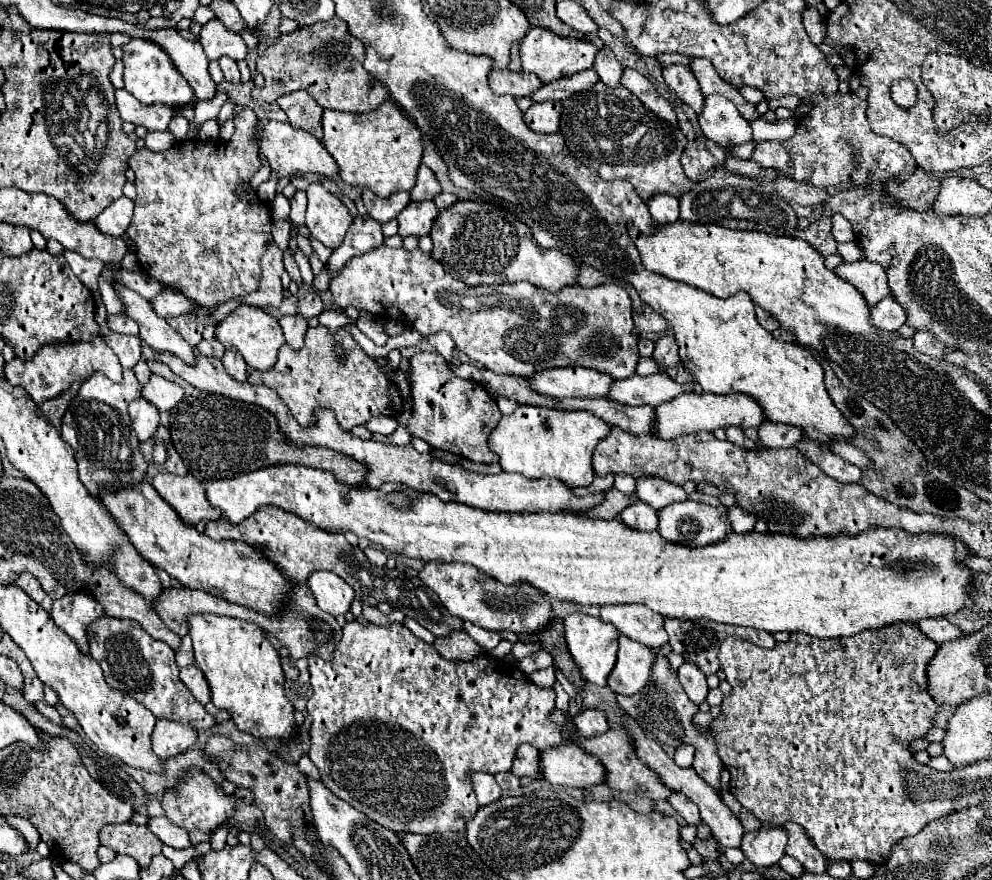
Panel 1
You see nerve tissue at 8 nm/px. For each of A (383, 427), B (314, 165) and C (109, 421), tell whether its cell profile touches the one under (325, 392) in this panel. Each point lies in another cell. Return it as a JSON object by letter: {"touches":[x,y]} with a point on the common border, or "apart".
{"A":{"touches":[381,415]},"B":"apart","C":"apart"}

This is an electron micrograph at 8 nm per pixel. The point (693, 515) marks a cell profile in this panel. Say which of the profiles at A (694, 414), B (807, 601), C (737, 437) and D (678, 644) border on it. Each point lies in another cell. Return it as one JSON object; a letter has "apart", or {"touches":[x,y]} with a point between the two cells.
{"A":"apart","B":{"touches":[688,545]},"C":"apart","D":"apart"}

